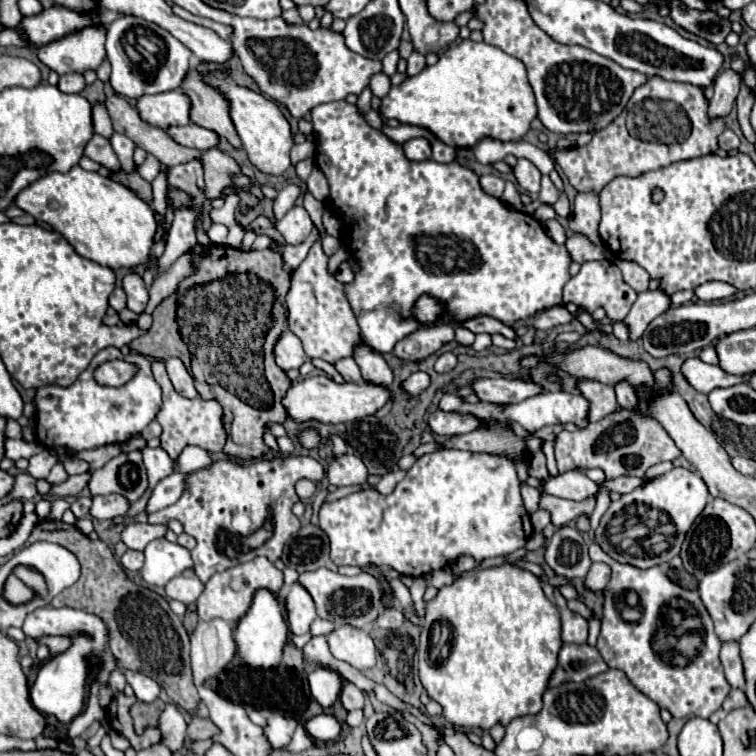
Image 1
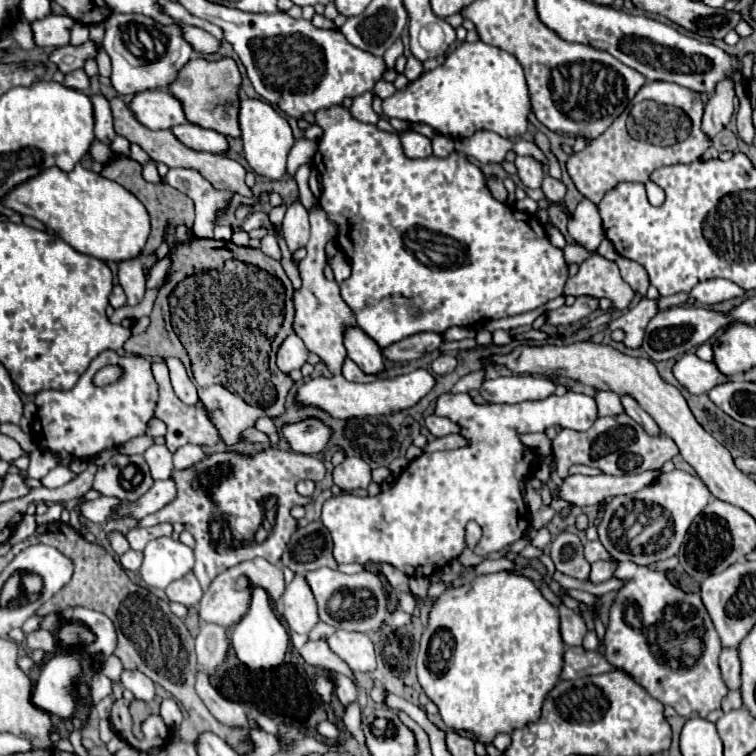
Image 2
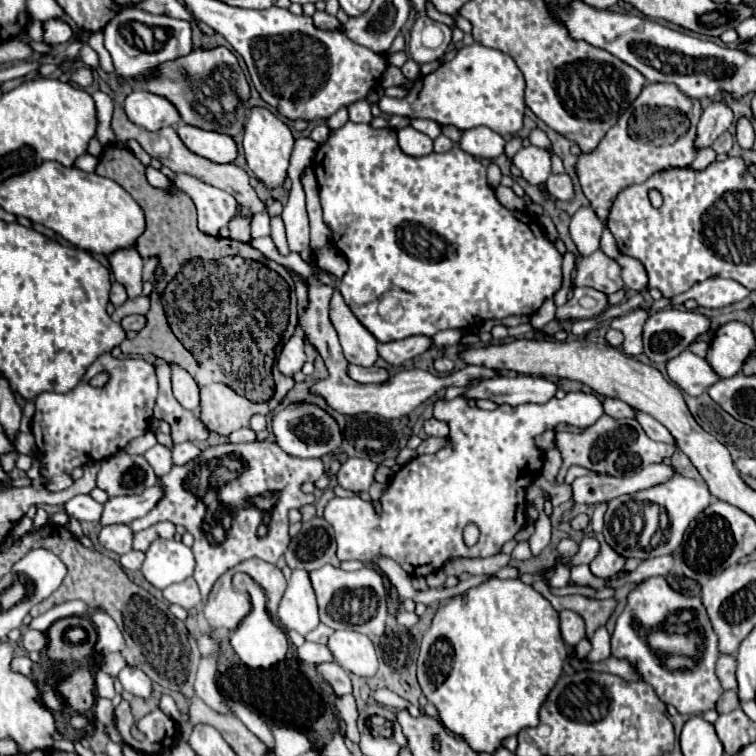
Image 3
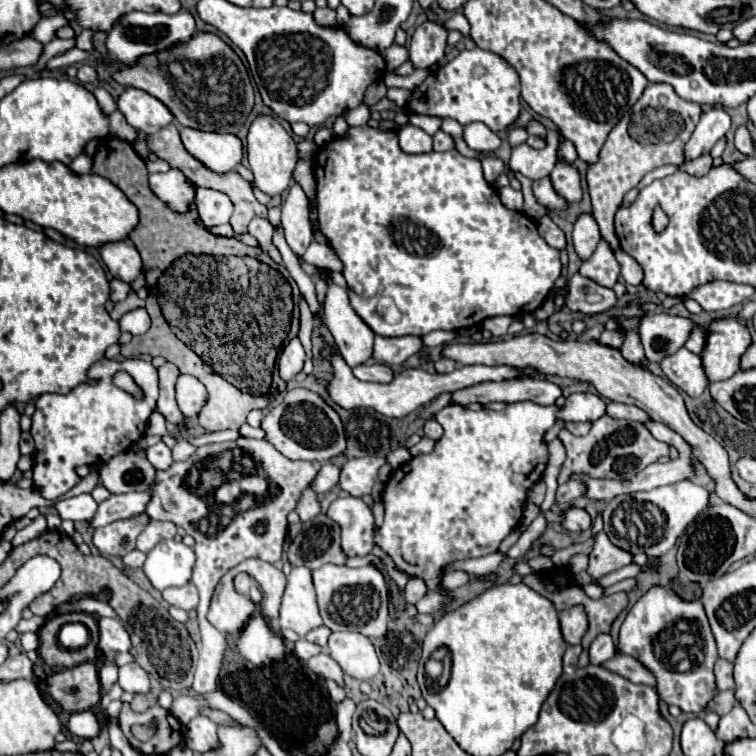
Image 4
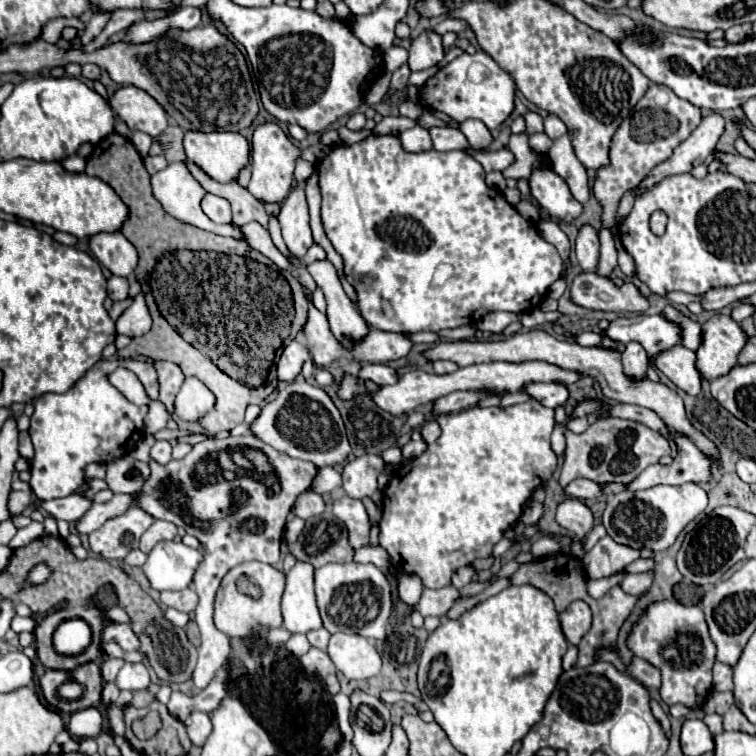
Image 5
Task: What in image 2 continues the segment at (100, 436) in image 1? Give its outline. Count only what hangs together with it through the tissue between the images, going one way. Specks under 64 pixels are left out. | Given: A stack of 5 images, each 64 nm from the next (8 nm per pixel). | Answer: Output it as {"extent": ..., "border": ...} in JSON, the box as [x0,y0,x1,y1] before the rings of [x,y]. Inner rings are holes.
{"extent":[32,350,158,466],"border":[[[106,350],[92,360],[72,390],[42,390],[36,394],[34,402],[38,412],[32,422],[32,436],[38,448],[52,452],[62,466],[68,466],[72,460],[90,460],[102,450],[118,448],[130,438],[142,436],[148,420],[154,416],[156,396],[158,384],[146,358],[118,356],[114,350]],[[110,364],[122,368],[122,378],[104,388],[96,388],[92,384],[94,374]]]}

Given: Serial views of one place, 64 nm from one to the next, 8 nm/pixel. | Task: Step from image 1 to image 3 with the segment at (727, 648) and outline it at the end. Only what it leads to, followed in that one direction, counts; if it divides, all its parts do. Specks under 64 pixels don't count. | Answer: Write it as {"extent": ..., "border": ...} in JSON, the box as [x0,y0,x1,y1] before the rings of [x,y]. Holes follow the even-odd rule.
{"extent":[716,656,738,690],"border":[[[720,656],[718,658],[716,676],[718,676],[718,680],[720,680],[724,690],[736,690],[738,688],[734,670],[736,670],[736,658],[734,656]]]}

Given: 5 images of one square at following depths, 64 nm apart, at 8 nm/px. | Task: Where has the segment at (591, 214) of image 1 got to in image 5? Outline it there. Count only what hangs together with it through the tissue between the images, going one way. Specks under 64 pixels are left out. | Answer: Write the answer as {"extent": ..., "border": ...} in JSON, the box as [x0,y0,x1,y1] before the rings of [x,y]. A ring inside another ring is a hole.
{"extent":[576,226,600,272],"border":[[[582,226],[576,238],[576,256],[584,272],[596,272],[598,270],[598,258],[600,258],[600,242],[598,232],[592,226]]]}

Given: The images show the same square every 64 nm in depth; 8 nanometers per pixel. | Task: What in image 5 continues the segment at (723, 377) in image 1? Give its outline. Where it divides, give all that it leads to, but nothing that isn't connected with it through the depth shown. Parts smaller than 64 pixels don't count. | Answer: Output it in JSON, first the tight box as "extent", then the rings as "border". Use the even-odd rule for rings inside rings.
{"extent":[652,344,702,396],"border":[[[676,344],[670,350],[658,352],[652,358],[652,362],[660,372],[664,372],[684,392],[688,392],[692,396],[696,396],[700,392],[702,376],[696,370],[696,354],[692,350],[684,348],[682,344]]]}

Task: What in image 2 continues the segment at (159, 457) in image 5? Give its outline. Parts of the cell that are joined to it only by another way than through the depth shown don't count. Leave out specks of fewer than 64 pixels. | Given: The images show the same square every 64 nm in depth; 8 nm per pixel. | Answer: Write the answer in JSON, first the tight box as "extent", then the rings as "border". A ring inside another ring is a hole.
{"extent":[144,446,172,480],"border":[[[150,446],[144,452],[144,460],[150,466],[154,480],[168,480],[172,474],[172,452],[166,446]]]}

